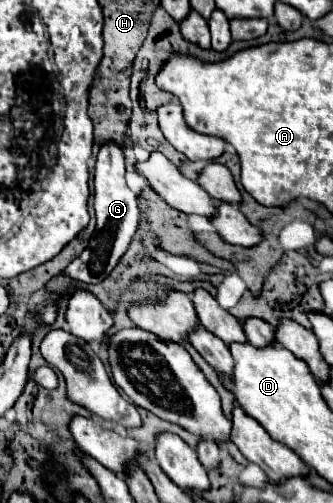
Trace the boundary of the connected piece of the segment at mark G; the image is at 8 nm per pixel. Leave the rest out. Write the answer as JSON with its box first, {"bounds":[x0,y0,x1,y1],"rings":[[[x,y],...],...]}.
{"bounds":[64,142,138,284],"rings":[[[106,142],[98,152],[94,170],[94,210],[96,210],[96,232],[90,238],[88,248],[70,262],[64,270],[70,278],[84,284],[102,282],[126,252],[136,228],[138,228],[138,198],[124,180],[124,154],[116,142]]]}

